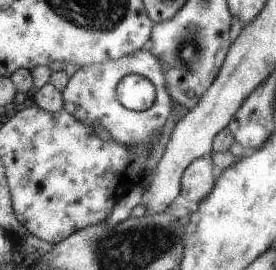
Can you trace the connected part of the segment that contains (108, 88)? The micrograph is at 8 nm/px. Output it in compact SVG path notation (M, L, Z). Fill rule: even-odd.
M146 50L135 51L135 53L124 55L119 59L95 63L95 65L83 66L77 69L65 87L60 91L62 95L62 111L73 115L77 121L81 121L87 127L99 125L100 129L107 129L109 135L116 142L127 147L139 146L140 144L149 144L159 135L163 123L169 113L171 113L173 103L167 93L166 87L163 87L164 79L159 67L159 61ZM137 74L146 77L153 85L155 97L153 103L143 111L128 110L119 105L115 93L115 85L119 79L125 75Z

